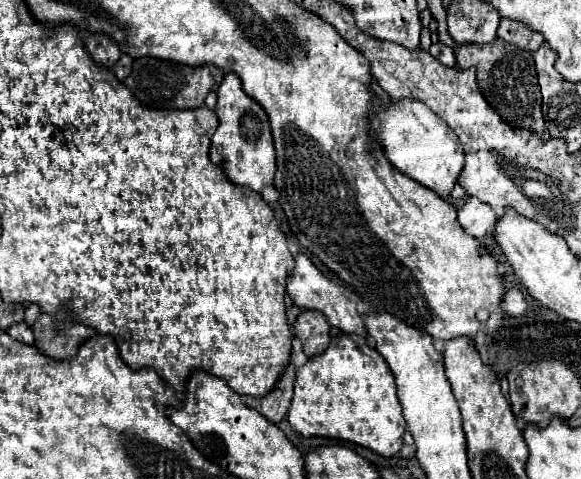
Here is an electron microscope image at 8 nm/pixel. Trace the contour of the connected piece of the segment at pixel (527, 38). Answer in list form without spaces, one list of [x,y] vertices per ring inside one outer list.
[[[501,19],[497,37],[501,37],[503,41],[521,47],[521,49],[529,49],[529,51],[537,51],[541,47],[541,43],[545,41],[541,33],[533,31],[531,27],[527,27],[521,21],[513,21],[513,19]]]

